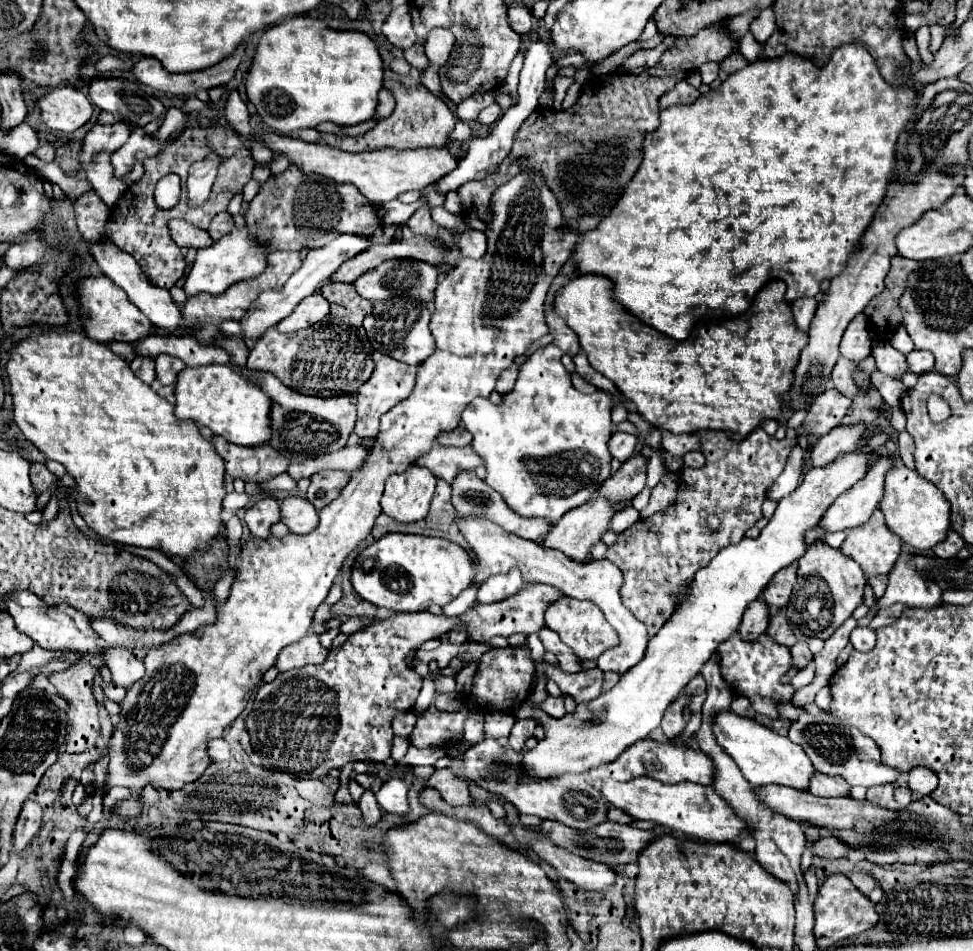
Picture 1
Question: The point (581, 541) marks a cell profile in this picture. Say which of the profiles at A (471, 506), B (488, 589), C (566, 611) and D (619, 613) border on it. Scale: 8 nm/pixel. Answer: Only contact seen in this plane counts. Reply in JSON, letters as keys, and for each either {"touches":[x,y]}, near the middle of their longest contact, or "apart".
{"A":{"touches":[547,532]},"B":"apart","C":"apart","D":{"touches":[561,553]}}

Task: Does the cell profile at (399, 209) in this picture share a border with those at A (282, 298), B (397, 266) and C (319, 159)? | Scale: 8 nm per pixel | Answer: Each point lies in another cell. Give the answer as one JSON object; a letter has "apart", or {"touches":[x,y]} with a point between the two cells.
{"A":{"touches":[390,224]},"B":"apart","C":{"touches":[388,201]}}

